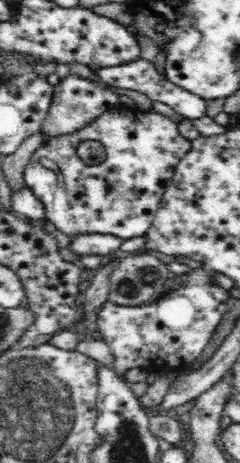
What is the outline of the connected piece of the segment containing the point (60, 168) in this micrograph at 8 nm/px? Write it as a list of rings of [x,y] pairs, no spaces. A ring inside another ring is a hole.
[[[118,102],[110,111],[106,111],[106,113],[99,115],[84,127],[80,127],[78,130],[74,130],[64,135],[46,138],[44,144],[32,154],[28,164],[24,168],[24,182],[26,182],[26,187],[30,188],[32,193],[36,195],[44,205],[46,221],[53,223],[57,229],[68,236],[72,237],[76,234],[99,233],[114,235],[116,238],[122,238],[123,240],[130,239],[131,237],[142,237],[150,229],[154,217],[157,214],[158,209],[161,207],[161,201],[165,195],[165,189],[173,179],[176,166],[181,162],[181,159],[189,153],[190,147],[192,147],[191,141],[184,138],[178,132],[178,124],[178,120],[174,120],[171,116],[158,113],[153,109],[146,110],[146,108],[138,107],[135,104]],[[88,140],[99,141],[105,147],[106,158],[97,165],[87,165],[76,152],[78,145],[83,141]]]

